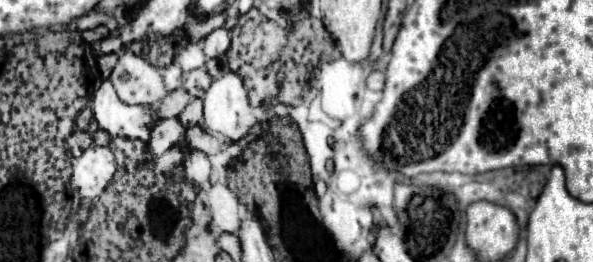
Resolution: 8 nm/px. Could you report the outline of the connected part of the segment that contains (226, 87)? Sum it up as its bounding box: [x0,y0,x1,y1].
[204,72,258,140]

